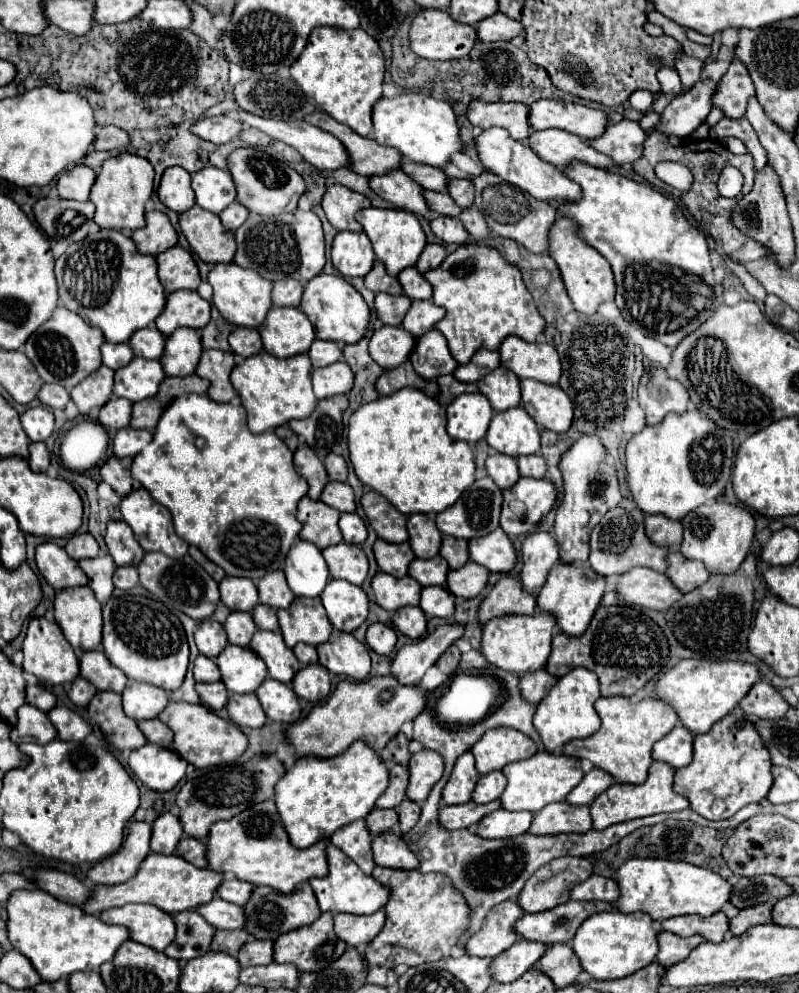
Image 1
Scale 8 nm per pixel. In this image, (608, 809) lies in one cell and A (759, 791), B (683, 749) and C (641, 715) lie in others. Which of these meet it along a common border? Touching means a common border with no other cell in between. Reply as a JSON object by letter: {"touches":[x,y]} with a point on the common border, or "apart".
{"A":{"touches":[678,792]},"B":{"touches":[666,762]},"C":{"touches":[636,783]}}

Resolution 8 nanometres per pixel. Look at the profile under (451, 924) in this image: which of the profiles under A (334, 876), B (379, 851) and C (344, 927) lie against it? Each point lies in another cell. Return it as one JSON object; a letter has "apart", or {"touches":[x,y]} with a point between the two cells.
{"A":{"touches":[383,884]},"B":{"touches":[395,868]},"C":{"touches":[382,927]}}

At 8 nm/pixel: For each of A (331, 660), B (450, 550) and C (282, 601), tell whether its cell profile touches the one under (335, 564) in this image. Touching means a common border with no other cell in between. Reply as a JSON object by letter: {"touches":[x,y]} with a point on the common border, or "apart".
{"A":"apart","B":"apart","C":"apart"}

